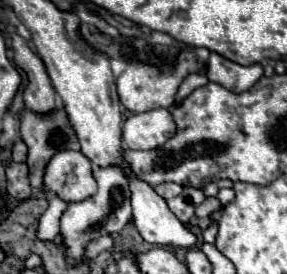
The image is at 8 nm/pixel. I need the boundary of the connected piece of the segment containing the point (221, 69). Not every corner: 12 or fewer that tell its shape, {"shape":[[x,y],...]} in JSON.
{"shape":[[218,53],[206,77],[228,91],[248,91],[264,75],[262,65],[238,65]]}

